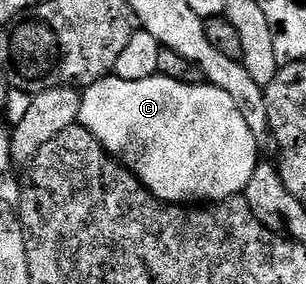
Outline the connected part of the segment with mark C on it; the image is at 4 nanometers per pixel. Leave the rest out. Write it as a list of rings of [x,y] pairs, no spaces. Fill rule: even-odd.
[[[109,75],[100,81],[95,81],[94,84],[83,90],[80,98],[79,124],[89,129],[94,135],[94,139],[98,139],[98,143],[102,143],[102,147],[110,156],[116,158],[121,165],[126,166],[158,200],[165,203],[219,203],[227,201],[230,197],[243,194],[246,183],[250,183],[250,175],[254,175],[258,164],[258,158],[256,158],[258,146],[250,127],[246,127],[246,119],[242,119],[242,111],[238,111],[238,103],[234,103],[234,99],[230,99],[230,95],[226,95],[226,91],[207,83],[187,85],[159,75],[141,81],[131,81]]]

